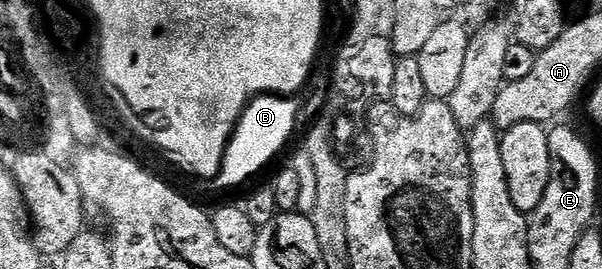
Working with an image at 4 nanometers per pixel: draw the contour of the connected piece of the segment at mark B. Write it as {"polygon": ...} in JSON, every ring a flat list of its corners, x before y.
{"polygon":[[257,89,257,93,249,93,241,102,237,117,233,117,233,129,225,137,225,149,221,149,217,169,208,180,229,189,255,176,288,143,297,125,298,97,294,90]]}

